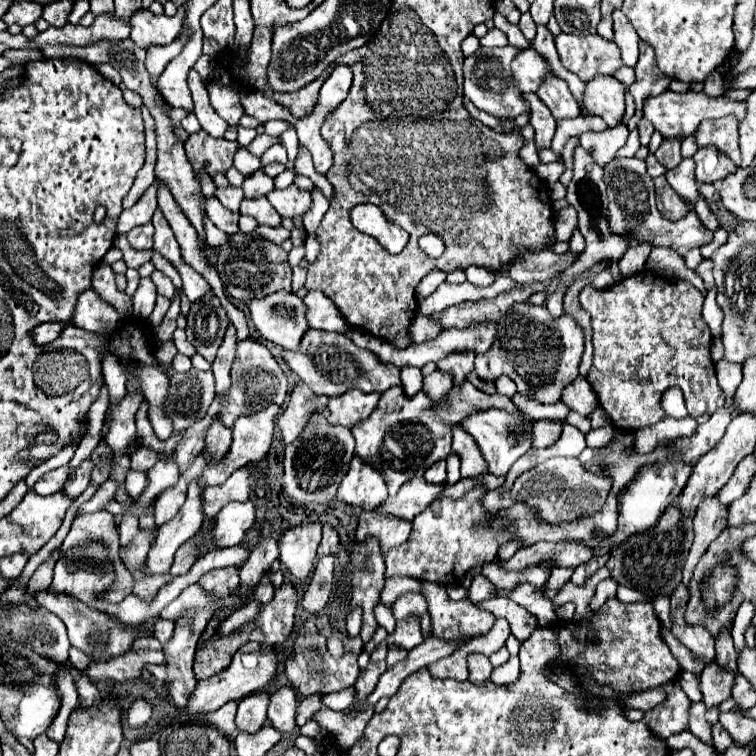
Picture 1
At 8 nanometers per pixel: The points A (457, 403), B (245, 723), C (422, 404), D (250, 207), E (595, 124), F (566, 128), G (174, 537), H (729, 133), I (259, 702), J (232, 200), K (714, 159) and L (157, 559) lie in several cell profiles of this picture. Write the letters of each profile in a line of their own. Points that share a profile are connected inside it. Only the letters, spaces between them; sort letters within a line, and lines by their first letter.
A C
B I
D
E F
G L
H
J
K

